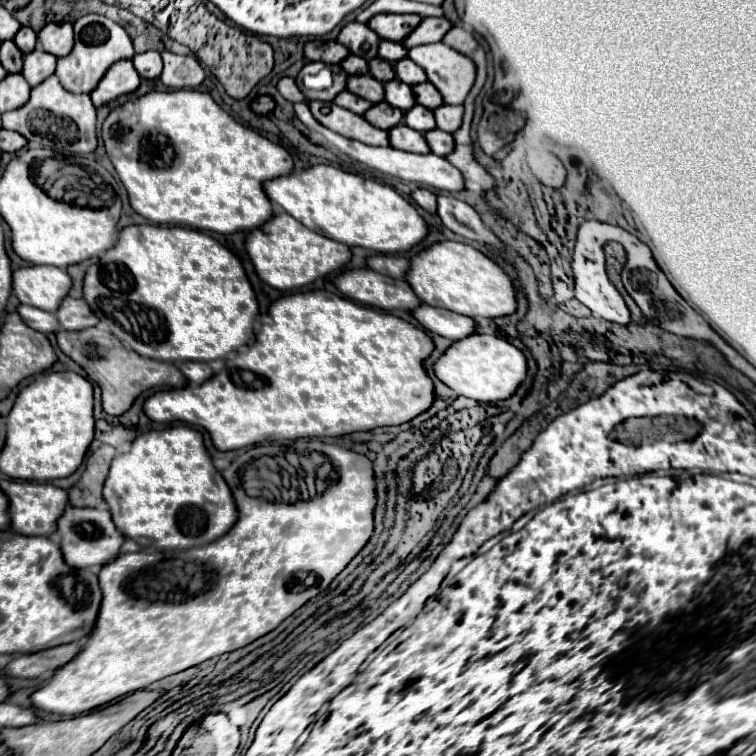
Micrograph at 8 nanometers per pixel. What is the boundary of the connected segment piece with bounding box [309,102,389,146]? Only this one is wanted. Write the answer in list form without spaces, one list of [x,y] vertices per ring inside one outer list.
[[[309,102],[311,114],[317,122],[321,122],[325,128],[347,136],[351,140],[359,140],[363,144],[371,146],[387,146],[389,136],[385,130],[379,130],[365,122],[363,116],[357,116],[345,108],[339,108],[333,102]]]

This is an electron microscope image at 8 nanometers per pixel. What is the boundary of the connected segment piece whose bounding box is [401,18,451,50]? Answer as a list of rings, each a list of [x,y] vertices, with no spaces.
[[[423,18],[419,26],[415,26],[415,30],[407,38],[403,38],[401,44],[409,50],[419,44],[439,42],[449,28],[451,28],[451,22],[447,22],[445,18]]]

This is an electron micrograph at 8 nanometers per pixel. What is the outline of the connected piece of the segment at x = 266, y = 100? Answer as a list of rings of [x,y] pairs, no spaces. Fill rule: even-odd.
[[[259,96],[259,98],[255,98],[255,100],[251,102],[251,110],[253,110],[255,114],[269,114],[269,112],[273,110],[273,106],[275,106],[275,102],[273,102],[273,98],[269,98],[269,96]]]

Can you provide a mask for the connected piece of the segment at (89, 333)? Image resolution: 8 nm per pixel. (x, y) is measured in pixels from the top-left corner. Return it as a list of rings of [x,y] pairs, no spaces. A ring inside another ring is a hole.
[[[99,326],[79,330],[79,332],[59,330],[57,344],[69,358],[73,358],[89,374],[91,380],[95,380],[99,384],[101,394],[103,394],[103,410],[113,416],[121,416],[123,412],[127,412],[129,406],[133,404],[133,400],[147,388],[185,386],[187,384],[187,378],[177,370],[177,366],[159,362],[159,360],[151,360],[151,358],[143,358],[143,356],[135,354],[133,350],[127,350],[111,332],[107,332]]]

